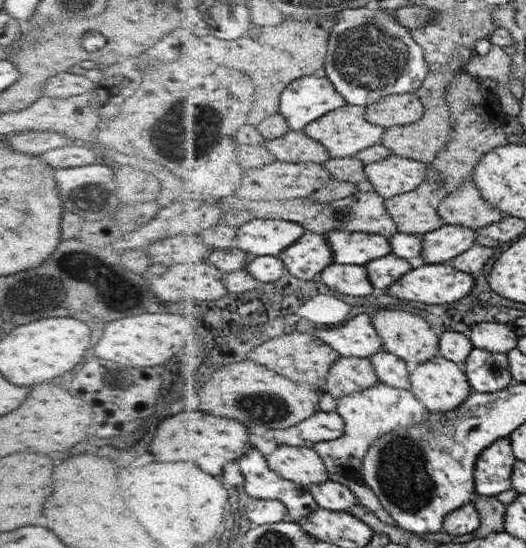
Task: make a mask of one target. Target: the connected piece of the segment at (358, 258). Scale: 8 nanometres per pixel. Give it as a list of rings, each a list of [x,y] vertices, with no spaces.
[[[330,230],[326,236],[340,264],[366,265],[393,253],[390,236],[344,230]]]

